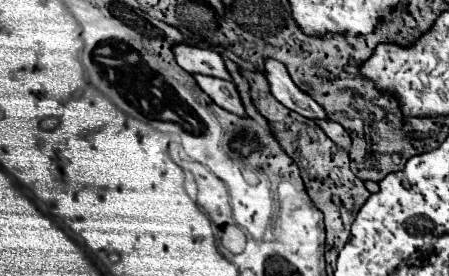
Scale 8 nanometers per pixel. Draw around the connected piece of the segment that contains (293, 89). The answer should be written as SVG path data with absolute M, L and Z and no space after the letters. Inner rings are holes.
M266 60L266 80L270 84L272 94L276 100L280 100L286 108L310 118L310 120L328 120L326 110L304 90L300 90L290 74L286 72L286 66L278 60Z

